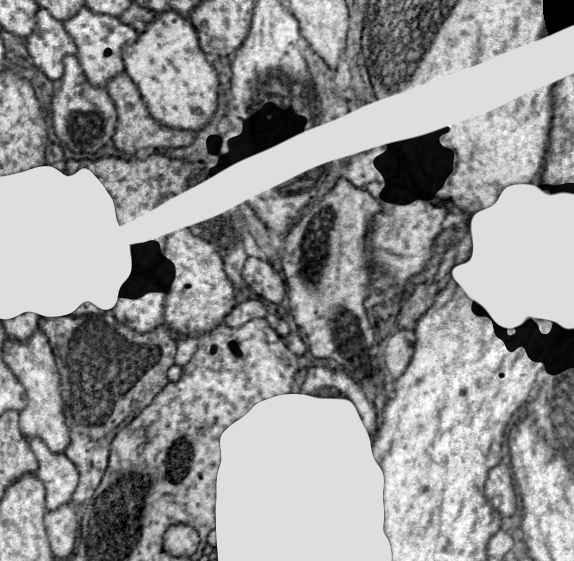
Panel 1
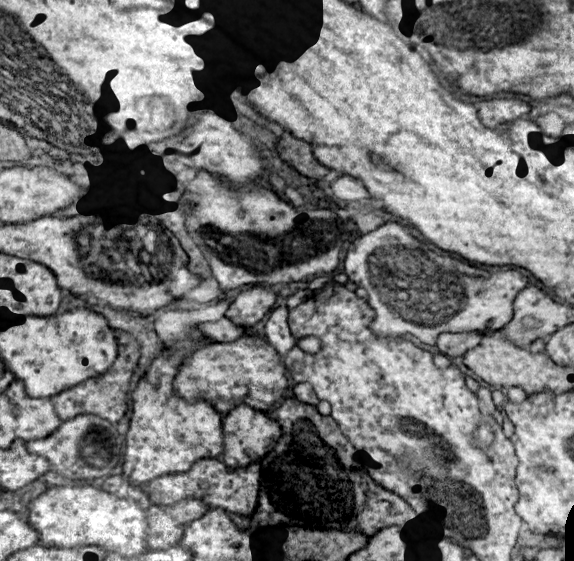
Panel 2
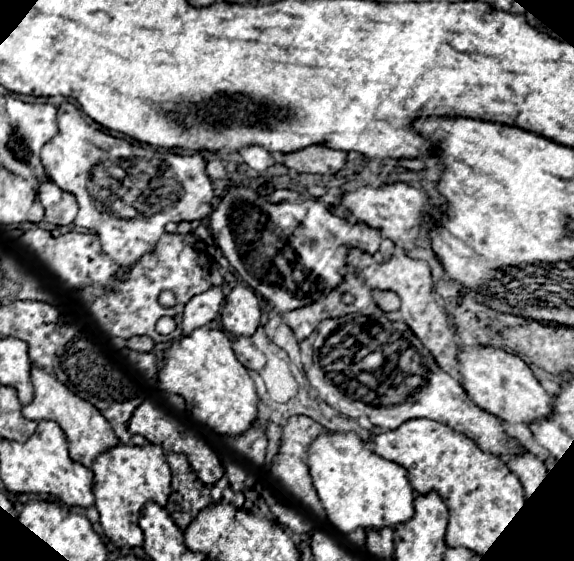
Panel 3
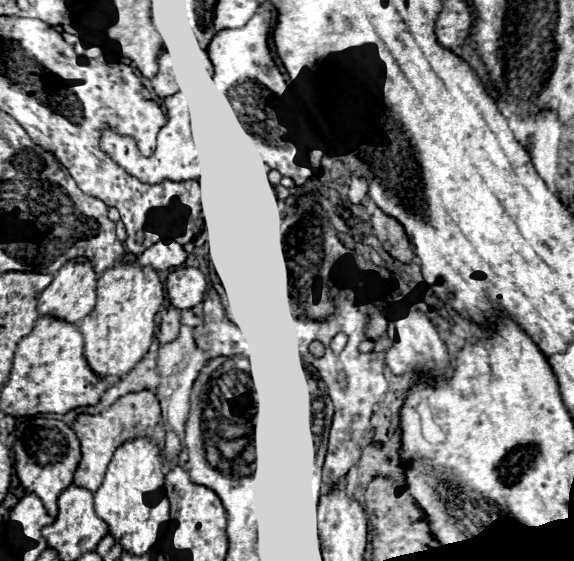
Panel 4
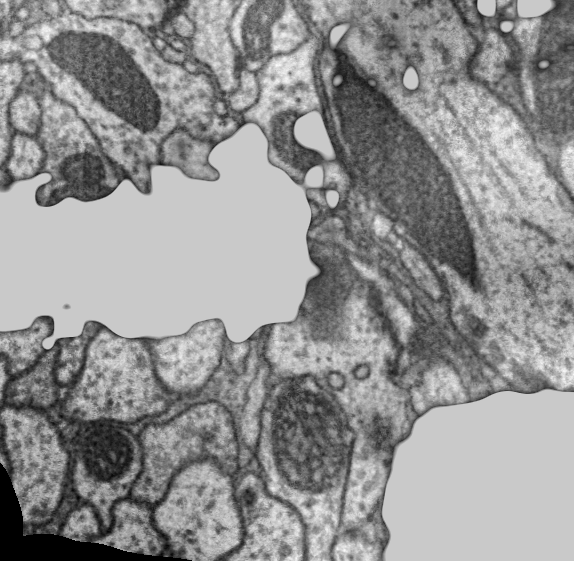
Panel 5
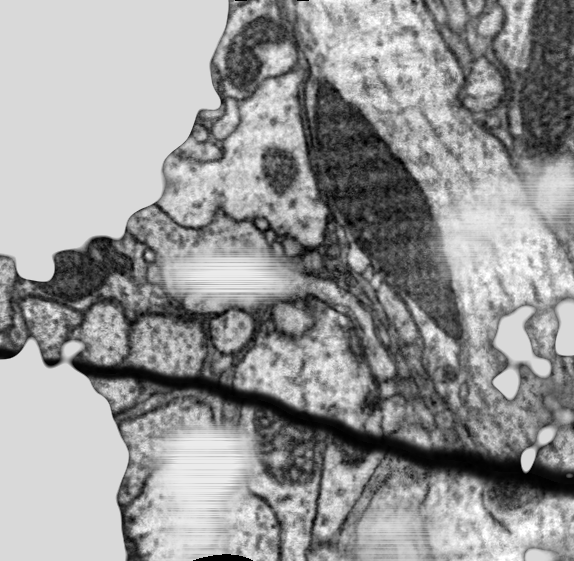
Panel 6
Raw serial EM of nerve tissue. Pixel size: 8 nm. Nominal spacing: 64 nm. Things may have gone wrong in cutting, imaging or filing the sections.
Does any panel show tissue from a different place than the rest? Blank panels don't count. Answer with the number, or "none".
none

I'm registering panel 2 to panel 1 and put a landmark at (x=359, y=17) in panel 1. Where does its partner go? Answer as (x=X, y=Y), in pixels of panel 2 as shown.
(x=51, y=155)

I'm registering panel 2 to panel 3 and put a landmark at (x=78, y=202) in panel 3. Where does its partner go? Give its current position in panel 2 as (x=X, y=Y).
(x=446, y=326)

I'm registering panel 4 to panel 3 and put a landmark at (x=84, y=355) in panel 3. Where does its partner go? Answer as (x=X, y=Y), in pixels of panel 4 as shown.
(x=18, y=198)

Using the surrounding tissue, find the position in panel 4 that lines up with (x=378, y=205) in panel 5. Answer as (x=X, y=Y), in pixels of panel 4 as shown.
(x=352, y=174)

